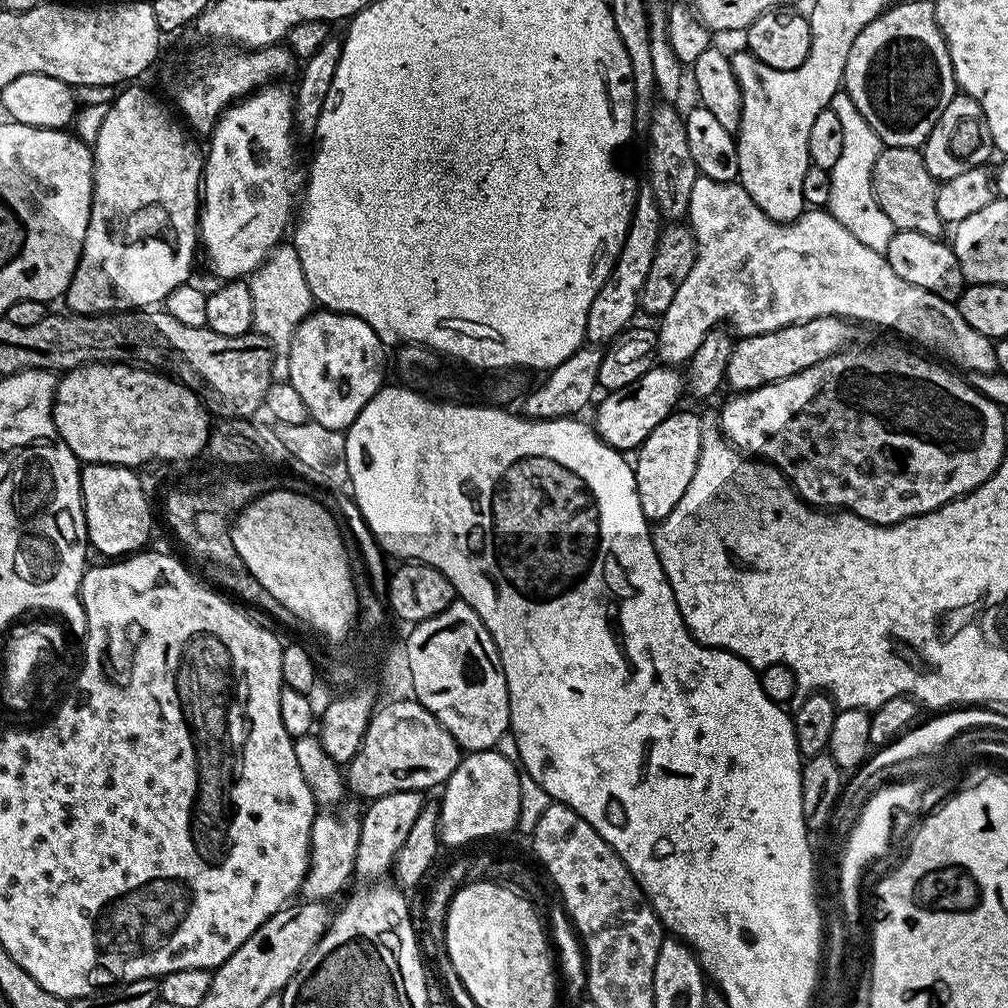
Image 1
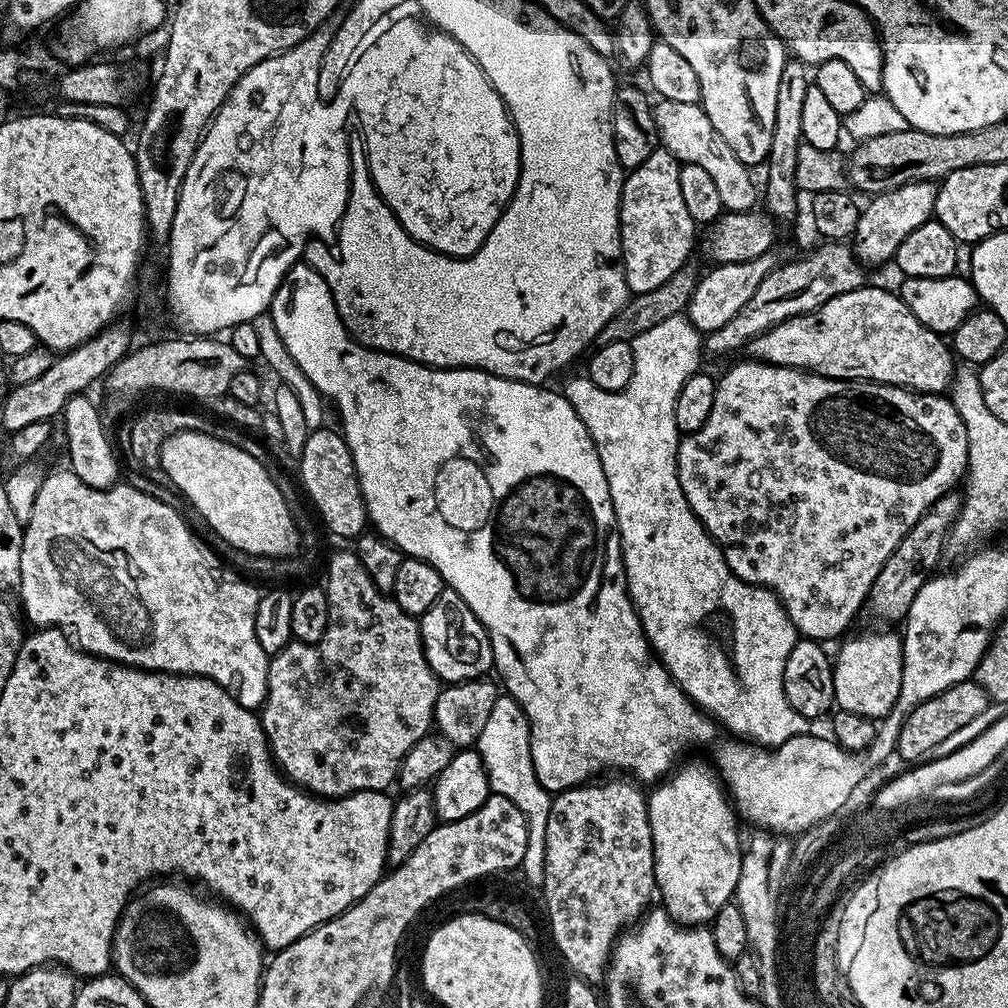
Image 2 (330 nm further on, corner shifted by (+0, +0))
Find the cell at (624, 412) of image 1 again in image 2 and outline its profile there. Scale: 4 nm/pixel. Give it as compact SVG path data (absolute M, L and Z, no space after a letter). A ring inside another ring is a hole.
M871 286L855 288L846 294L838 294L838 298L830 298L830 302L818 306L818 310L795 316L786 322L778 322L778 326L754 337L747 345L746 352L751 359L761 364L777 364L783 368L798 368L806 372L814 372L817 376L829 376L832 380L872 380L876 384L893 384L899 388L910 388L913 392L947 393L954 375L954 363L952 364L954 353L946 343L945 337L939 332L932 332L926 326L922 326L922 322L918 322L918 318L914 318L914 314L902 303L895 291L887 292L884 288L871 288Z

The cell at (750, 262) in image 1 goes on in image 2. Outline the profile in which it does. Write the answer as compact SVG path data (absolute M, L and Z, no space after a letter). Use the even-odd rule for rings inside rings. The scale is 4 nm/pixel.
M660 100L654 111L662 147L674 154L681 164L702 166L702 170L710 174L710 179L714 182L714 187L717 188L727 211L747 212L757 207L758 184L752 181L752 176L748 173L751 172L749 165L743 164L738 154L734 154L734 150L726 146L726 138L722 138L722 134L714 130L710 118L700 104Z

